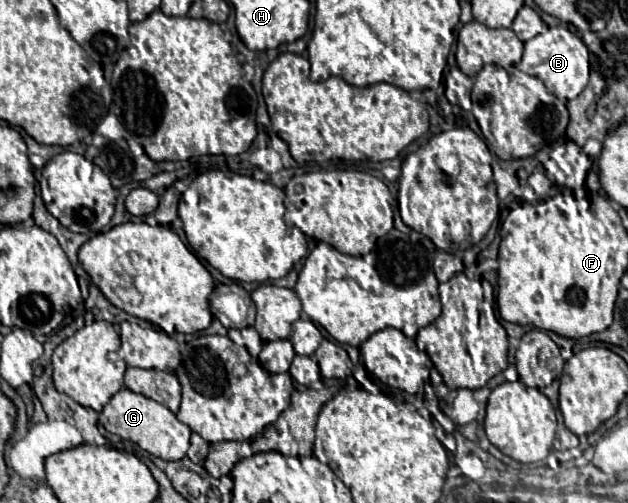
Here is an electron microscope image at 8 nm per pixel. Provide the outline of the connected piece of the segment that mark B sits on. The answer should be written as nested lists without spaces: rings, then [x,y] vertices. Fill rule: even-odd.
[[[557,25],[557,27],[547,29],[545,33],[539,33],[533,39],[525,41],[525,51],[523,51],[519,69],[527,75],[539,77],[545,83],[545,87],[553,95],[557,95],[561,101],[569,101],[569,99],[575,99],[589,83],[591,70],[589,51],[575,33],[571,33],[563,25]]]

